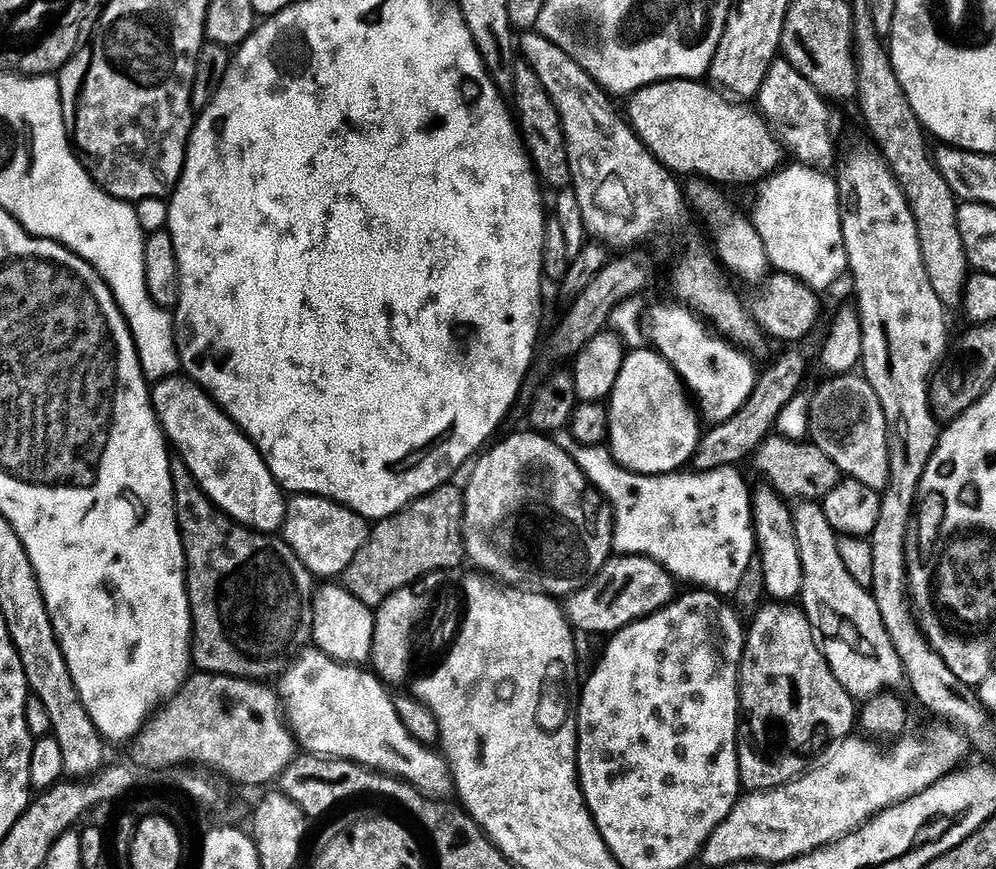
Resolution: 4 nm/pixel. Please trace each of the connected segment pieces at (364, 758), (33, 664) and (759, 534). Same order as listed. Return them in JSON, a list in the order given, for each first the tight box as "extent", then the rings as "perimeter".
[{"extent":[280,646,449,790],"perimeter":[[[308,646],[291,661],[280,682],[286,719],[305,753],[352,760],[381,774],[401,776],[401,781],[421,790],[427,789],[427,784],[449,783],[445,765],[441,761],[440,765],[432,750],[415,740],[398,718],[393,693],[387,692],[385,681],[375,671],[343,666],[329,660],[319,648]]]},{"extent":[12,636,109,780],"perimeter":[[[16,636],[12,640],[22,658],[29,689],[40,698],[53,728],[52,734],[62,748],[65,775],[83,780],[95,776],[109,763],[109,745],[78,698],[57,636]]]},{"extent":[752,486,804,602],"perimeter":[[[766,486],[757,491],[752,505],[752,518],[756,525],[756,546],[758,568],[764,575],[764,588],[776,602],[792,602],[804,590],[804,563],[800,557],[800,536],[798,524],[792,521],[792,512],[779,492]]]}]

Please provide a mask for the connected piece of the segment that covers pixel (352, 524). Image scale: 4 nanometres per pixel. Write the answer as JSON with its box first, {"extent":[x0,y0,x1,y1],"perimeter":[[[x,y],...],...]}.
{"extent":[282,494,370,577],"perimeter":[[[296,494],[287,501],[282,525],[282,539],[298,554],[313,577],[339,577],[348,568],[370,531],[369,521],[325,496]]]}

